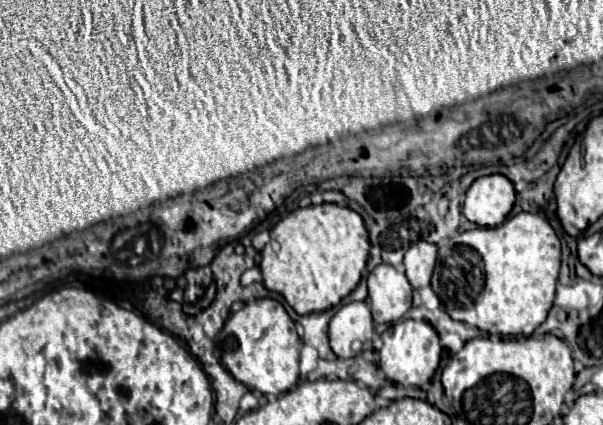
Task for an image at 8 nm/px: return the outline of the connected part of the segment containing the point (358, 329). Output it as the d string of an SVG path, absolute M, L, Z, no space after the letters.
M351 301L343 305L329 323L329 343L337 357L355 357L351 351L353 341L361 341L363 349L371 349L373 319L367 301Z

